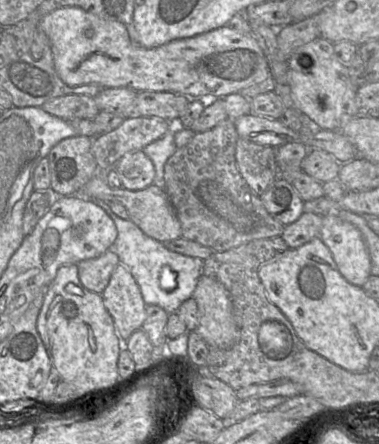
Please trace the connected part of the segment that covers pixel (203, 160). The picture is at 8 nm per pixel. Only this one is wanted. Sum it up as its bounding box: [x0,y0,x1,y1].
[163,118,285,252]

